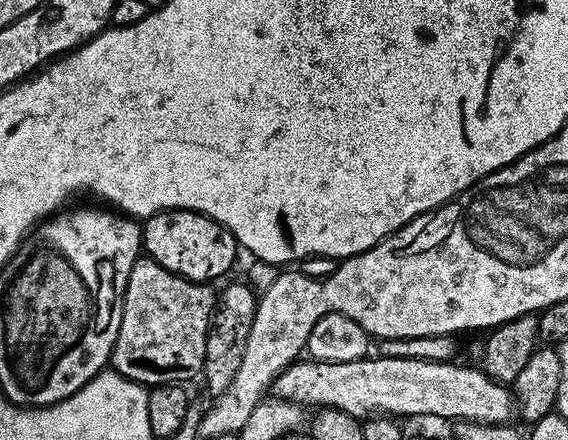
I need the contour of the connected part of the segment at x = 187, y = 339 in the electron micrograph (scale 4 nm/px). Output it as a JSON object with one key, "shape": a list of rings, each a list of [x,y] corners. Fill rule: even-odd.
{"shape":[[[147,257],[137,259],[134,269],[130,269],[130,281],[126,281],[122,325],[118,329],[116,344],[112,350],[111,366],[122,377],[141,385],[154,388],[160,383],[187,384],[201,374],[206,357],[206,337],[212,324],[212,314],[216,311],[217,292],[206,283],[195,283],[180,275],[162,269]]]}

